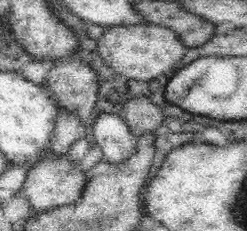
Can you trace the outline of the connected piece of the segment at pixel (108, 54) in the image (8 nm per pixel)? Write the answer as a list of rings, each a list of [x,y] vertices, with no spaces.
[[[148,23],[131,26],[107,26],[105,33],[96,42],[98,54],[105,65],[115,73],[135,81],[149,81],[159,77],[171,69],[175,62],[181,60],[187,49],[171,28]]]

